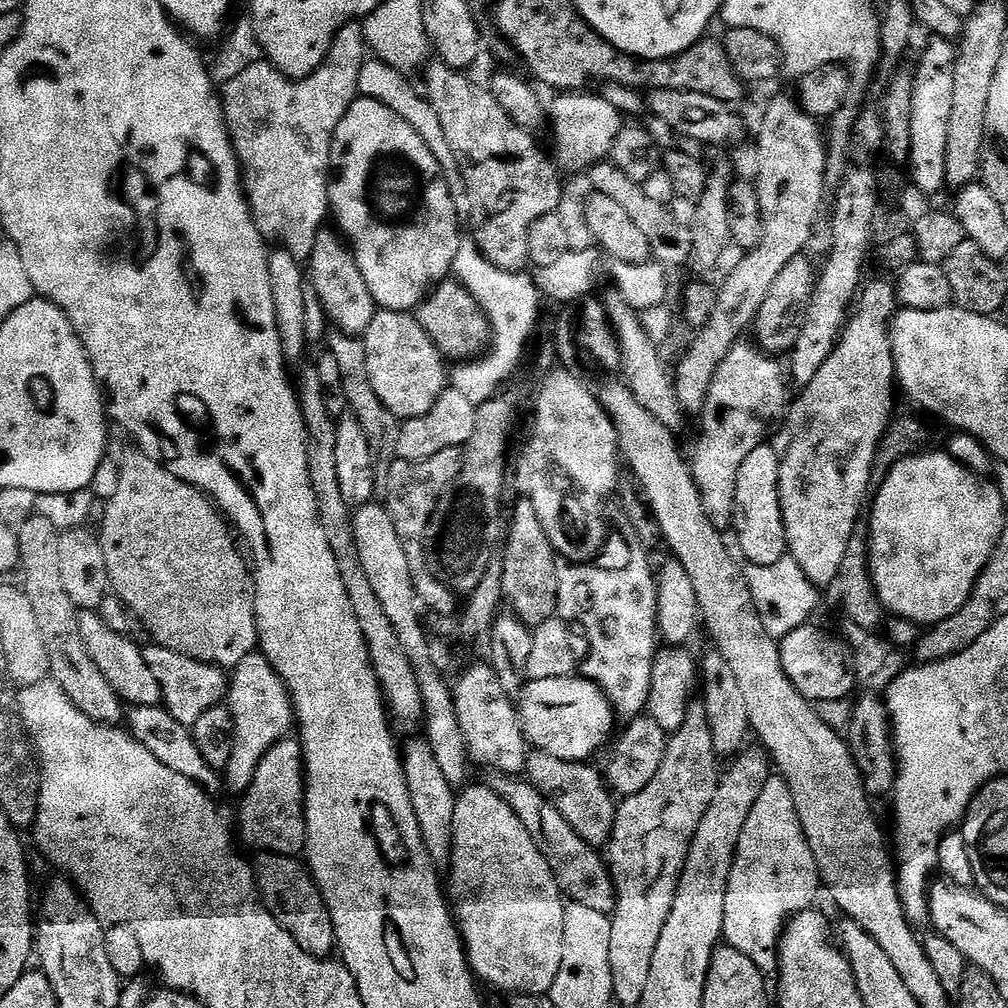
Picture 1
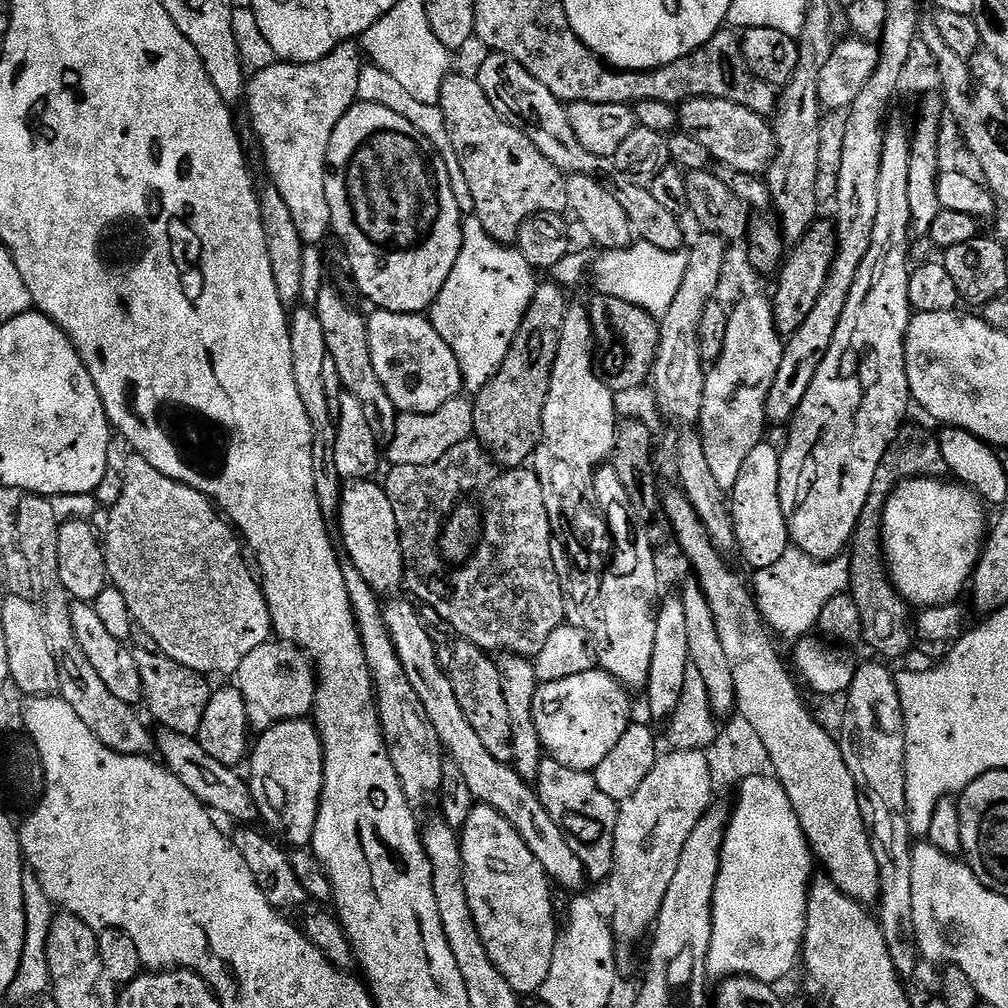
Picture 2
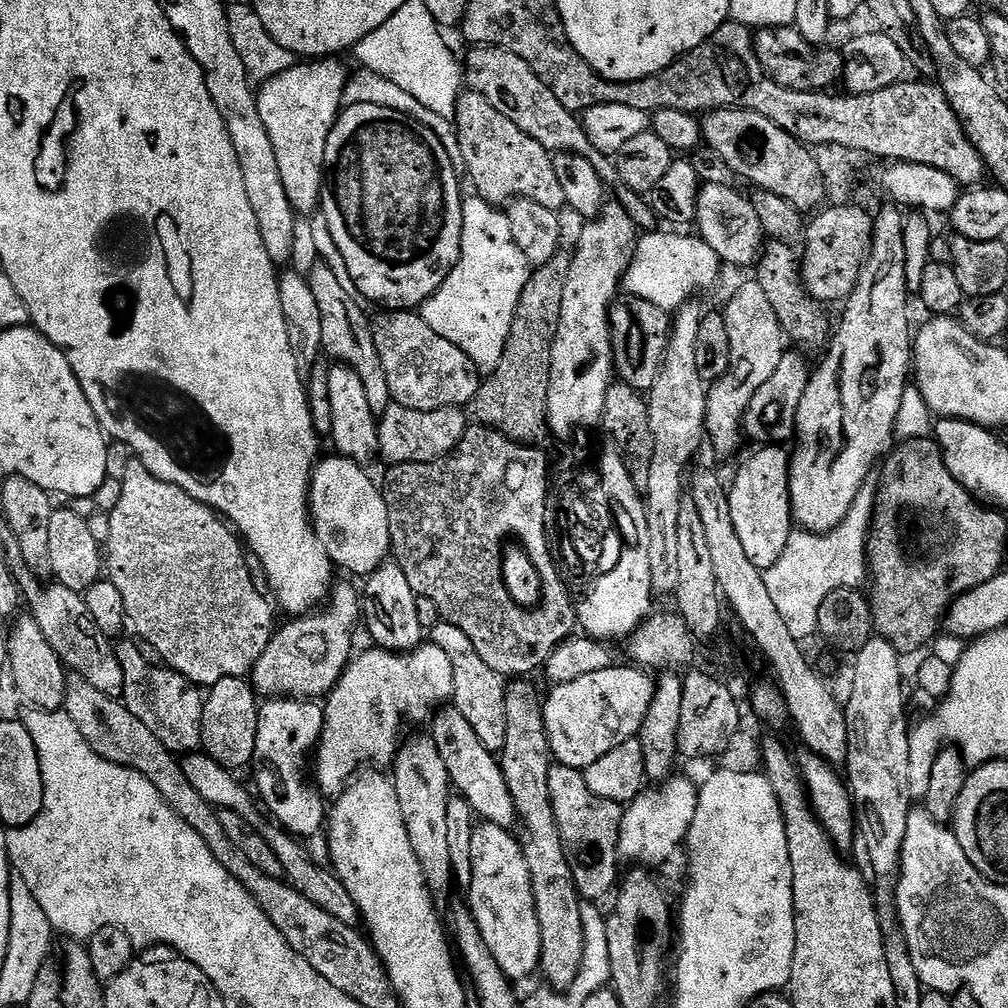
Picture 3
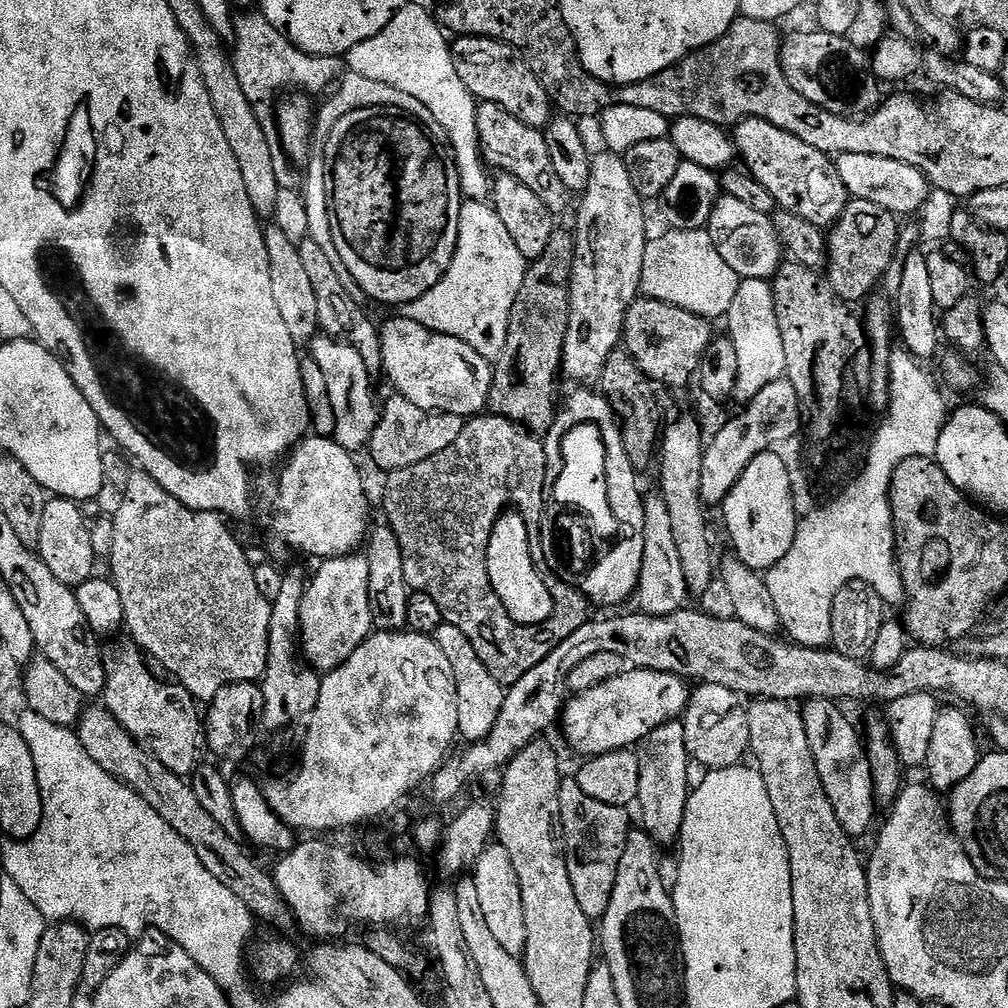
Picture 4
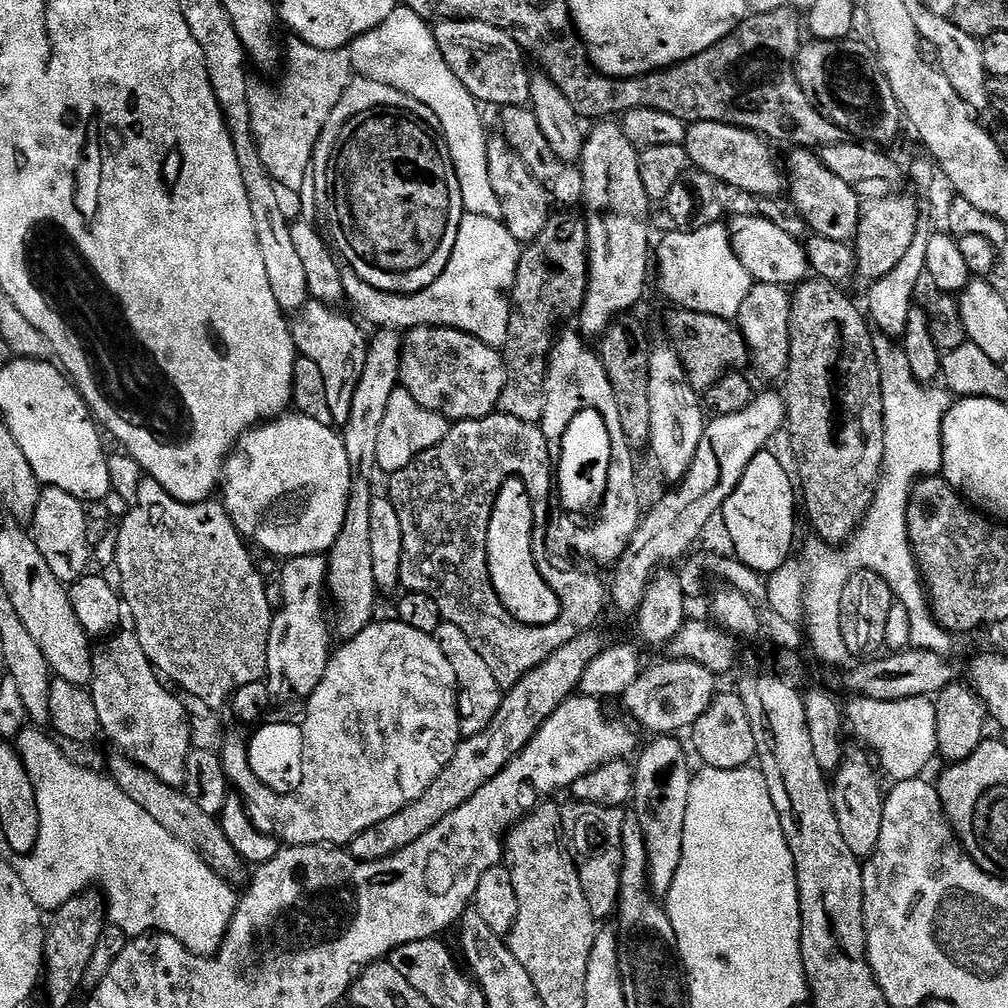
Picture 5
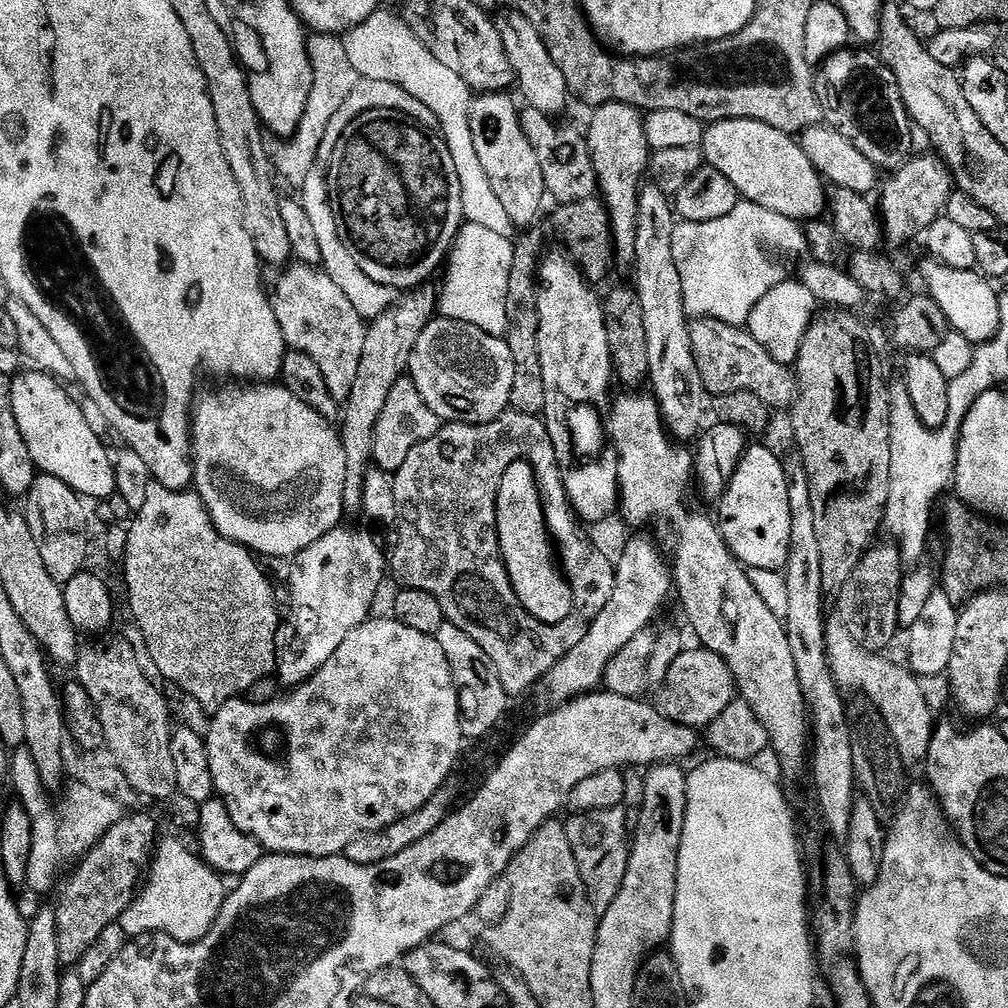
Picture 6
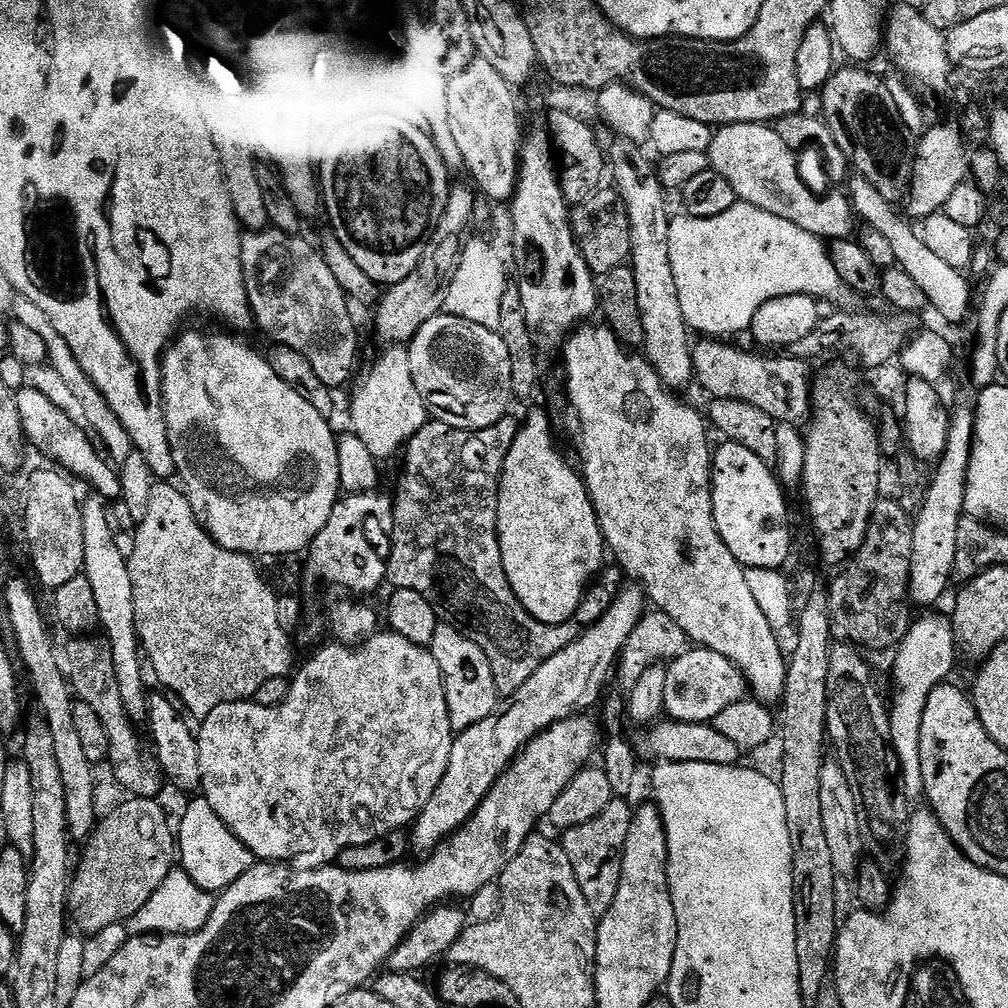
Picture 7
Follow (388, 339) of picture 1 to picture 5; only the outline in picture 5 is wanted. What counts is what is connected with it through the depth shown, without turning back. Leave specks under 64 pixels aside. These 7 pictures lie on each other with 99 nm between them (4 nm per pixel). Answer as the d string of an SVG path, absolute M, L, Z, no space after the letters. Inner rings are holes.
M413 328L403 337L402 340L402 347L400 350L400 384L410 394L414 394L414 402L418 402L418 406L426 406L426 410L434 410L438 414L442 414L449 422L486 418L487 416L491 416L493 412L497 411L500 402L500 395L506 386L504 358L497 349L491 348L486 342L482 342L470 334L459 332L453 328Z

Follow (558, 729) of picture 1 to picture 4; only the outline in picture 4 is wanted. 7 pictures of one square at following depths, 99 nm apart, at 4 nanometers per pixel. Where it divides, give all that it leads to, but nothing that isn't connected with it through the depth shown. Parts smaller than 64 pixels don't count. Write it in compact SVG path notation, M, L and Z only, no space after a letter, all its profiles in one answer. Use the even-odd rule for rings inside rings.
M632 668L625 670L610 682L602 682L600 686L594 686L585 692L577 692L565 703L562 713L562 725L564 724L564 736L568 744L576 752L581 752L581 757L587 758L606 754L614 750L632 748L639 745L650 730L658 730L668 720L679 720L688 709L688 697L690 695L689 681L682 676L675 676L669 672L658 670L646 670L645 668Z

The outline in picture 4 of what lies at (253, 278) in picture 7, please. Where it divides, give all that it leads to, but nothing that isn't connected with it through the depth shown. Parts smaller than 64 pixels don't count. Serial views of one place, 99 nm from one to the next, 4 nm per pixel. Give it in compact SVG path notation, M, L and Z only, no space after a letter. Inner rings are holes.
M323 334L317 335L310 345L310 354L318 366L322 366L322 374L326 377L326 386L330 389L330 402L334 406L334 422L336 423L336 444L353 454L367 449L376 429L378 419L378 400L372 397L374 377L366 370L366 362L362 362L362 354L354 350L354 346Z

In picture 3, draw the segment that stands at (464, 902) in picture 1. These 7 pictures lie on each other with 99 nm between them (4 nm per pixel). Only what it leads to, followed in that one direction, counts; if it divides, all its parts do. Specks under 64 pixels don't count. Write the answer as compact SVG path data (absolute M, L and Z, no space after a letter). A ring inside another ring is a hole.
M487 822L477 823L474 838L470 838L470 862L472 863L472 881L466 889L466 903L482 930L490 954L502 966L509 980L519 982L527 976L537 975L542 954L542 932L538 926L538 910L534 906L534 894L530 882L530 870L526 866L524 849L517 837L509 829L494 826Z

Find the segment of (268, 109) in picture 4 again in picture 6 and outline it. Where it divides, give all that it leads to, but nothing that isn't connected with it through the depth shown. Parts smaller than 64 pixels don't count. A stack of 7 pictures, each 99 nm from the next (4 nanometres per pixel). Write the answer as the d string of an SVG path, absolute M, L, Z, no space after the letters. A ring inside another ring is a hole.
M313 33L306 41L307 56L311 62L312 85L308 89L306 108L303 118L296 127L296 132L289 138L275 141L269 149L269 159L273 171L288 181L291 189L298 190L310 169L318 162L317 154L323 135L326 134L327 124L334 118L335 112L346 102L347 95L359 83L360 77L354 66L351 65L350 56L346 52L344 41L337 35Z

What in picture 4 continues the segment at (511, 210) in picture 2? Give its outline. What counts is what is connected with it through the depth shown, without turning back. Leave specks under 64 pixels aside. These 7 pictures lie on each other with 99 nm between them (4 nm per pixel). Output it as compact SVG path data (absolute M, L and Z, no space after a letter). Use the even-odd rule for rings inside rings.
M480 102L476 106L478 118L478 134L480 135L480 154L489 169L497 173L513 176L522 182L522 186L530 186L542 202L552 213L561 214L568 208L568 203L573 203L573 193L558 179L554 165L550 162L550 150L546 150L546 138L543 131L534 126L526 126L526 122L518 122L514 114L502 110L494 102Z

